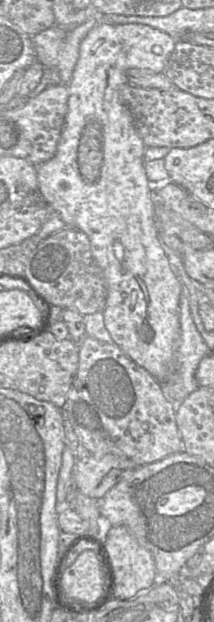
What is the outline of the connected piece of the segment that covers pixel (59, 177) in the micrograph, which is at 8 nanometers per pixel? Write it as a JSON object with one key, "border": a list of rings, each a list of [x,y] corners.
{"border":[[[98,22],[80,43],[79,58],[75,65],[71,81],[68,84],[68,110],[56,153],[49,161],[36,166],[38,185],[50,209],[59,214],[65,222],[66,227],[78,229],[84,232],[89,238],[93,258],[102,270],[105,279],[107,296],[103,316],[105,327],[112,340],[130,359],[146,369],[160,383],[168,378],[173,368],[173,360],[180,337],[179,303],[183,287],[181,281],[174,274],[167,256],[165,255],[163,242],[160,239],[155,225],[153,191],[151,190],[151,184],[146,175],[144,167],[145,161],[143,160],[143,155],[147,147],[135,128],[131,112],[121,100],[120,91],[125,85],[129,84],[126,75],[129,69],[137,68],[141,70],[151,70],[155,73],[164,73],[170,56],[175,49],[175,45],[176,41],[167,33],[147,25],[112,25]]]}

